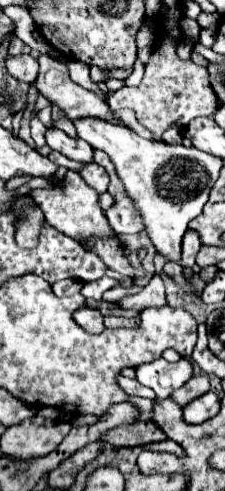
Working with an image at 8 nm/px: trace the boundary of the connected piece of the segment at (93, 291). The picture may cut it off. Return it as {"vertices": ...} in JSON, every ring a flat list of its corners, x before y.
{"vertices":[[104,276,104,278,96,280,96,282,88,282,88,284,84,284,82,294,84,294,84,298,88,298,88,300,96,300,96,302,98,302,98,300,102,300,102,294,104,294,106,290,116,288,116,286,124,286,124,282]]}

